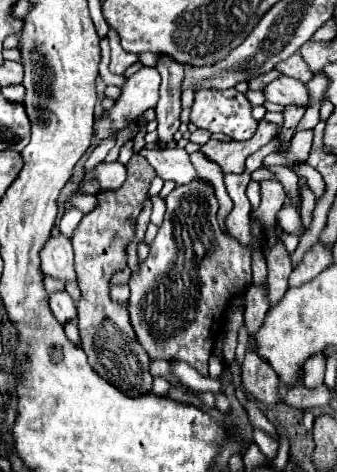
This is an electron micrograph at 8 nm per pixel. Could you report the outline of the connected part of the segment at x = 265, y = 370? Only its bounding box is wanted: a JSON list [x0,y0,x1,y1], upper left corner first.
[242,346,280,404]

